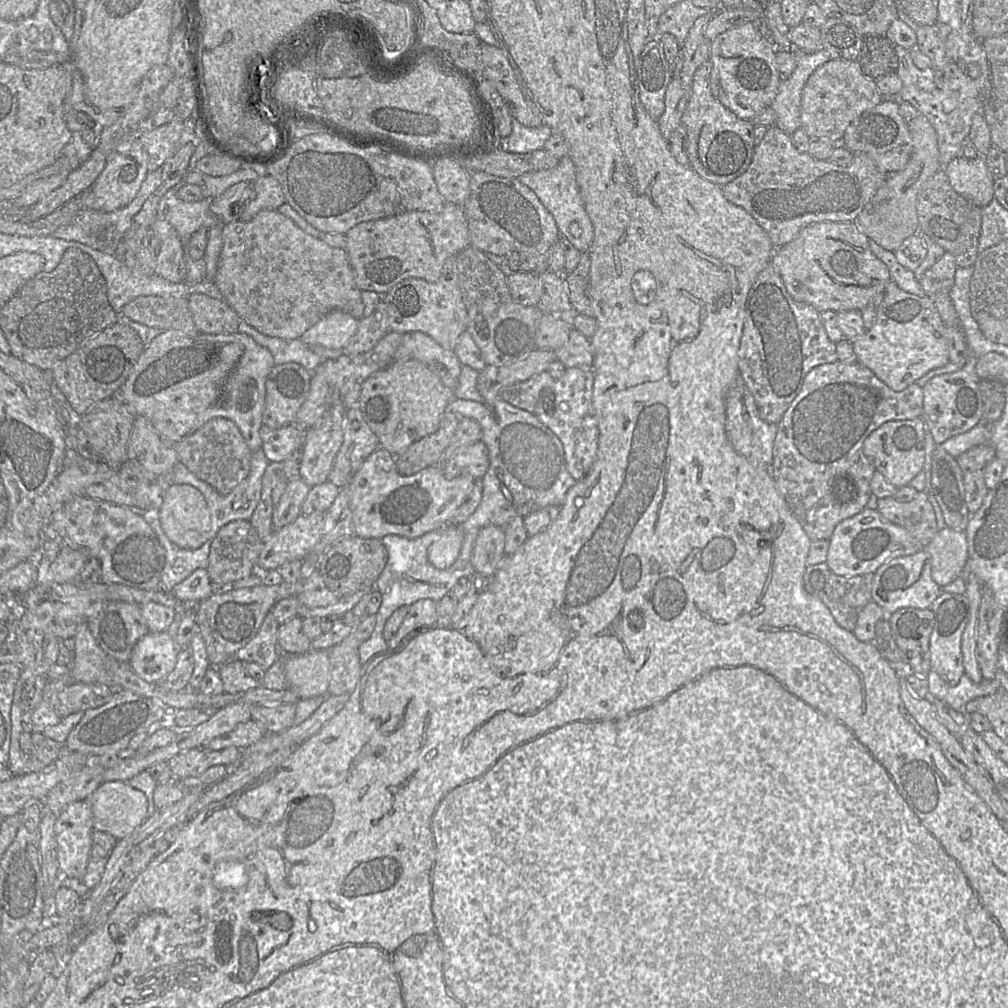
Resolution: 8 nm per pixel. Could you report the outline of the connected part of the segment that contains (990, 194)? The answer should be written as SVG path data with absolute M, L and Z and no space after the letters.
M985 157L953 159L944 169L953 189L973 204L983 208L994 198L993 179Z

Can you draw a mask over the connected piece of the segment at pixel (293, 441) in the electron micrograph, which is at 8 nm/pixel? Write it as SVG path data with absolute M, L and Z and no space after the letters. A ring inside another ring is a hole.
M295 423L273 429L262 425L260 436L262 449L269 462L283 462L296 450L304 446L307 431L300 429Z

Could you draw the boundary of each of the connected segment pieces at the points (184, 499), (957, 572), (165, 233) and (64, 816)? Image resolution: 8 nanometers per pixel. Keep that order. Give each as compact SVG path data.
M171 484L166 488L159 508L159 520L167 538L180 548L198 549L209 538L211 518L207 502L202 493L189 484Z
M945 527L923 549L930 555L932 579L940 587L960 577L968 560L965 532Z
M158 218L151 226L151 231L159 241L155 275L173 283L184 282L187 276L185 243L166 220Z
M89 800L69 804L55 821L57 861L60 872L82 878L90 859L93 813Z

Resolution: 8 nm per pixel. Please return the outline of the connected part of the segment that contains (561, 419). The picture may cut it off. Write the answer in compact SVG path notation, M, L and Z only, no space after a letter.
M567 368L545 397L545 392L542 393L534 413L560 439L568 471L577 481L588 473L597 456L599 427L593 406L593 385L593 368Z

